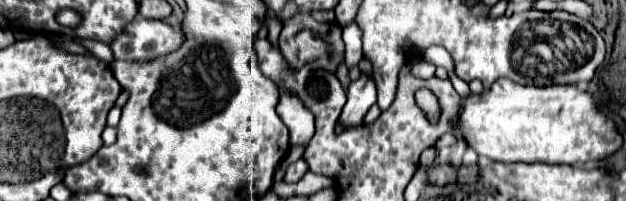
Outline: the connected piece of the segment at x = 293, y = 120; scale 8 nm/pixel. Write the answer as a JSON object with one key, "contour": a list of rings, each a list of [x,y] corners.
{"contour":[[[281,90],[279,116],[289,128],[289,144],[307,146],[307,142],[315,133],[315,117],[303,106],[303,102],[299,102],[295,96],[289,96],[285,90]]]}

